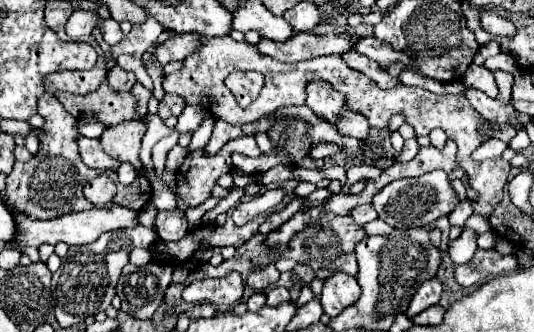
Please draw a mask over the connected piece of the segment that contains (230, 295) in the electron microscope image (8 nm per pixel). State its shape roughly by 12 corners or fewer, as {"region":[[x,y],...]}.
{"region":[[238,273],[194,281],[188,303],[238,303],[244,291]]}

